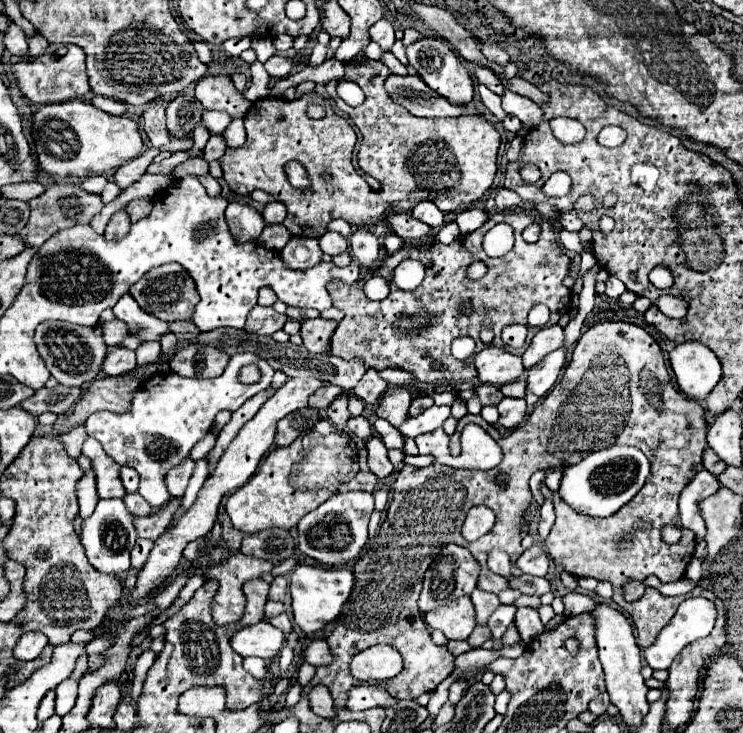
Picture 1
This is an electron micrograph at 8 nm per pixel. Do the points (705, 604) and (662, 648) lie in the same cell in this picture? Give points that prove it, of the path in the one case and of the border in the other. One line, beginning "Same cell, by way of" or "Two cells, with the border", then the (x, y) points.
Same cell, by way of (674, 642)

